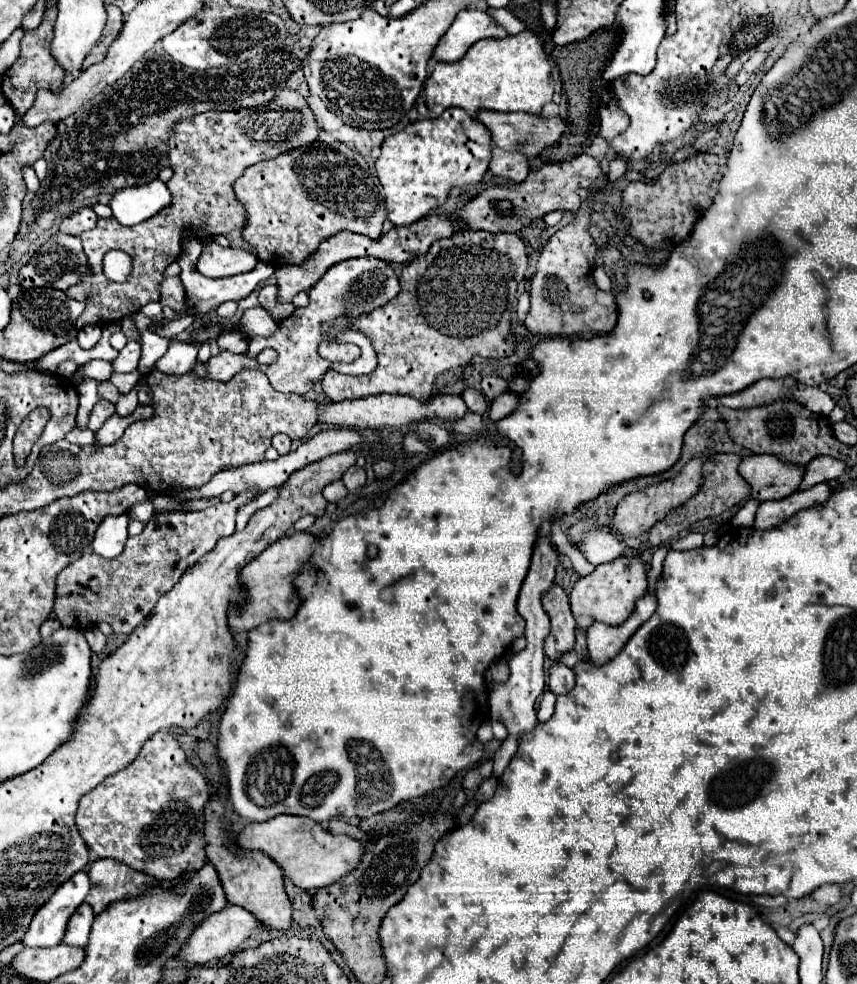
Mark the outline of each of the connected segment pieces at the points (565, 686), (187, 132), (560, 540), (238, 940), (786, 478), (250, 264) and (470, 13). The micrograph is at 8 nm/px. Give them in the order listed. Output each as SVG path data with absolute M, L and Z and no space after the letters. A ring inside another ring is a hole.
M556 663L552 665L550 669L550 679L548 679L548 689L556 695L562 695L562 693L568 693L574 689L574 671L562 663Z
M294 89L280 91L280 95L266 105L234 111L204 111L192 119L176 123L168 139L168 161L174 175L166 185L172 193L172 205L156 213L152 221L144 221L136 227L124 227L114 217L108 217L98 219L96 229L82 233L90 273L66 289L70 299L86 303L86 311L78 317L76 329L82 329L84 325L118 323L140 311L142 305L160 301L162 273L182 252L182 241L188 233L198 233L198 229L204 227L206 235L216 237L228 235L232 229L242 229L246 225L246 211L232 189L232 183L244 173L244 169L280 153L306 147L318 137L318 121L306 99ZM110 249L122 249L132 257L132 271L124 283L106 279L102 271L102 257Z
M556 518L554 521L551 521L551 540L554 543L555 547L560 553L560 549L558 549L558 545L562 547L562 545L566 545L569 543L566 534L562 531L560 527L560 519Z
M226 905L222 911L208 915L204 921L200 921L200 925L196 925L196 929L192 931L192 937L188 937L188 943L184 947L180 947L180 953L176 953L176 959L188 961L188 963L198 963L198 965L206 965L212 959L222 959L228 955L228 951L230 953L240 951L244 941L258 927L260 927L260 923L256 921L256 917L252 913L248 913L246 909L240 909L238 905Z
M748 455L740 463L740 473L752 487L752 499L764 503L796 493L804 469L772 455Z
M210 241L204 245L202 255L198 259L198 271L206 277L230 277L248 273L256 267L258 257L248 249L236 249L236 247L220 247L216 241Z
M464 9L456 15L454 23L440 37L434 49L434 59L454 63L460 61L476 41L504 37L508 37L506 29L500 23L496 23L488 11Z

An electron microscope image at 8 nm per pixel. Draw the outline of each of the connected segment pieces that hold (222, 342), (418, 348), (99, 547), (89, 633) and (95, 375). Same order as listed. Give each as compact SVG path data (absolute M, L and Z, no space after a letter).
M228 331L228 333L220 335L218 345L224 351L232 351L232 353L242 353L244 355L248 351L248 337L244 337L244 333L240 333L240 331Z
M460 227L450 239L436 241L434 247L436 251L430 247L424 257L416 257L416 261L410 261L402 269L398 277L402 289L392 301L352 319L344 315L333 326L322 323L325 337L318 348L321 357L346 363L358 359L358 346L334 340L336 333L344 331L350 323L372 341L378 355L378 369L368 375L328 371L322 389L330 399L360 399L376 393L392 393L428 401L438 373L466 367L474 355L502 359L514 353L514 345L506 339L510 333L510 309L516 287L528 267L528 253L520 235L496 235Z
M128 515L120 517L104 517L100 529L96 529L96 537L92 541L92 549L108 559L114 559L122 553L124 543L128 539Z
M98 627L86 629L84 635L86 635L86 641L88 641L88 645L90 645L90 649L92 649L94 653L102 653L102 651L104 651L104 647L106 647L106 637L104 637L104 633L102 633Z
M88 361L86 365L82 365L82 371L90 379L106 381L112 375L112 365L108 361Z

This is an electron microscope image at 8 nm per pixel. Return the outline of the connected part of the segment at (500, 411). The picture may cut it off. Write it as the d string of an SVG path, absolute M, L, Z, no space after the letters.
M506 391L506 393L502 393L502 395L498 395L498 397L492 399L490 409L488 409L488 417L490 417L492 421L498 421L498 419L502 419L504 415L512 413L512 411L516 409L516 405L518 405L518 395Z

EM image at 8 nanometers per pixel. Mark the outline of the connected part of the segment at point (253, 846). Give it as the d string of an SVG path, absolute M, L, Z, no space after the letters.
M278 815L264 823L250 823L236 835L234 843L244 851L262 851L268 855L276 865L280 865L284 877L304 891L320 889L346 877L364 853L360 841L348 835L332 835L320 823L294 815Z

